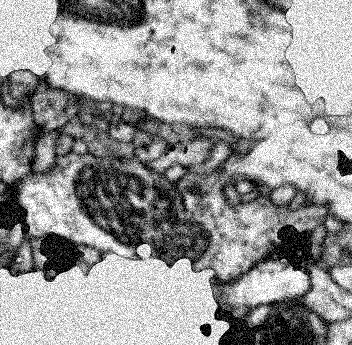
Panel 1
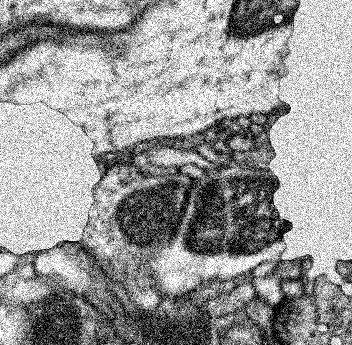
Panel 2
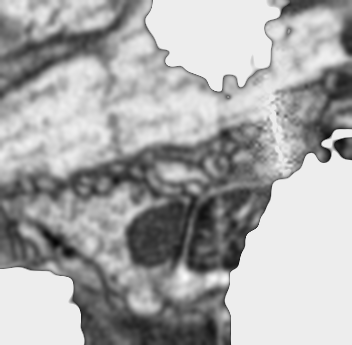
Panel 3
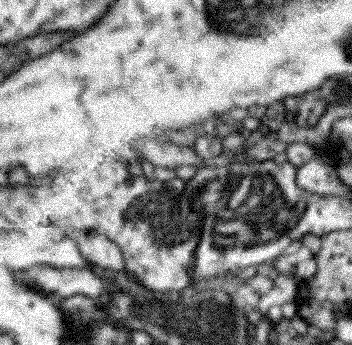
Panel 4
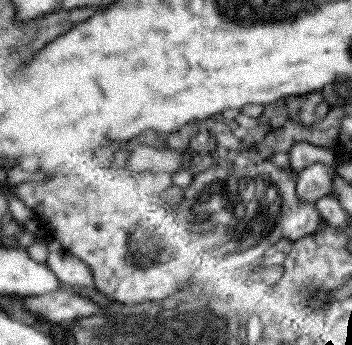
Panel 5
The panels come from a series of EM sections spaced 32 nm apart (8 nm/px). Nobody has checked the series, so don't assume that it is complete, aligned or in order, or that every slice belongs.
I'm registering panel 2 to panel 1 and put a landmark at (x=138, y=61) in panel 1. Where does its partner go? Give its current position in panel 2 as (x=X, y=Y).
(x=229, y=74)

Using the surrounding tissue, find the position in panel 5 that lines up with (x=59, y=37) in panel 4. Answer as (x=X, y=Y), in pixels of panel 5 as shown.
(x=73, y=16)

